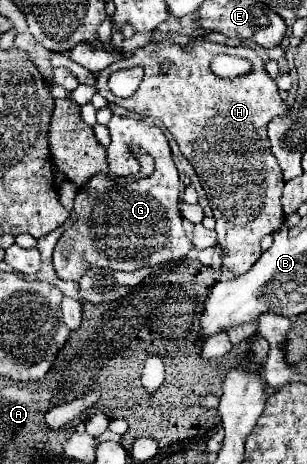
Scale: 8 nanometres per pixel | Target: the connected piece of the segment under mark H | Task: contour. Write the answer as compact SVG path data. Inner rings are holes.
M200 37L186 47L172 41L152 41L138 47L130 59L122 59L122 63L100 71L96 91L128 111L160 119L174 135L180 153L194 167L214 211L224 265L234 275L244 275L262 255L260 239L268 233L276 233L284 223L280 207L284 179L270 151L266 127L274 117L286 117L290 107L280 99L274 79L264 69L264 59L250 47L218 45ZM220 53L248 59L254 65L254 73L232 81L216 77L210 71L210 61ZM130 67L142 67L144 79L132 97L116 97L108 87L108 77L114 71Z

